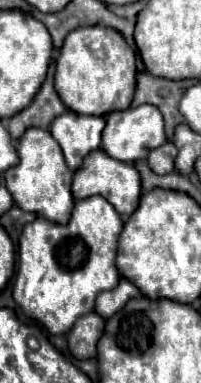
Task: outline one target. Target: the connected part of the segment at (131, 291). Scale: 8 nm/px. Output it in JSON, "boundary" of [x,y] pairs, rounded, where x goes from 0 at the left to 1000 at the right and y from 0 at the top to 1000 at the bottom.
{"boundary":[[[602,726],[592,731],[592,747],[562,752],[562,757],[532,757],[532,762],[502,762],[483,773],[483,789],[473,789],[473,815],[512,830],[552,830],[582,809],[602,809],[652,778],[682,778],[692,773],[692,757],[682,747],[662,747],[642,731]]]}

